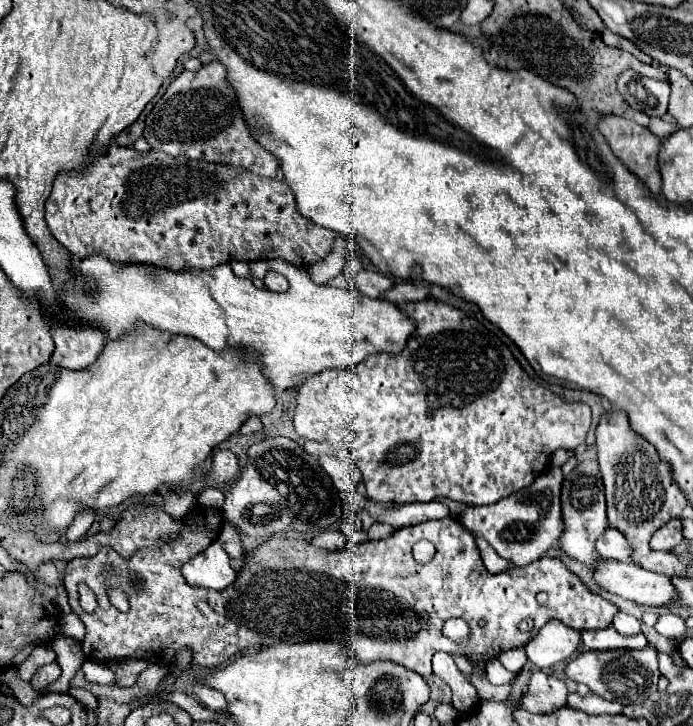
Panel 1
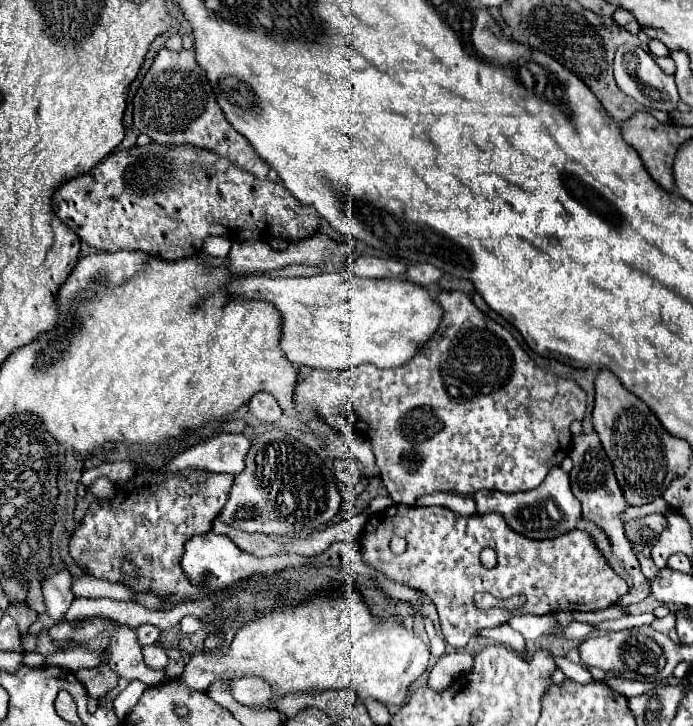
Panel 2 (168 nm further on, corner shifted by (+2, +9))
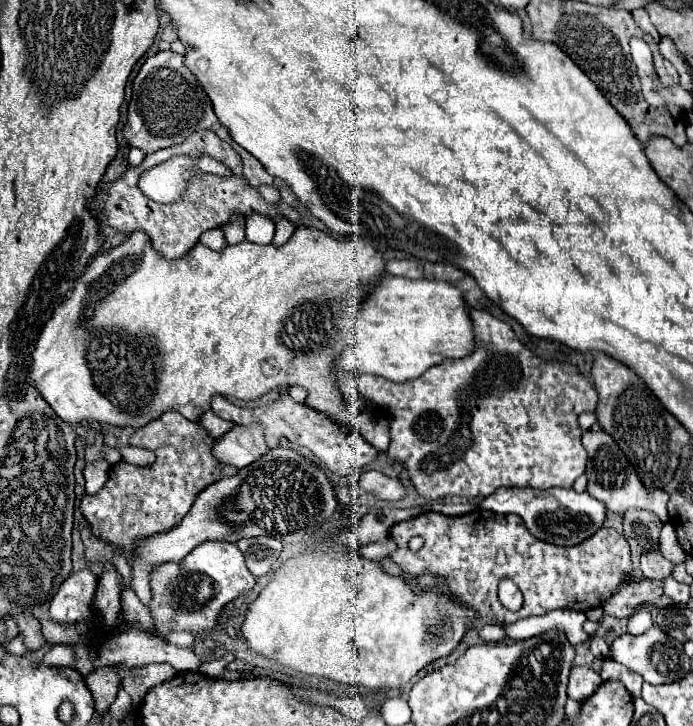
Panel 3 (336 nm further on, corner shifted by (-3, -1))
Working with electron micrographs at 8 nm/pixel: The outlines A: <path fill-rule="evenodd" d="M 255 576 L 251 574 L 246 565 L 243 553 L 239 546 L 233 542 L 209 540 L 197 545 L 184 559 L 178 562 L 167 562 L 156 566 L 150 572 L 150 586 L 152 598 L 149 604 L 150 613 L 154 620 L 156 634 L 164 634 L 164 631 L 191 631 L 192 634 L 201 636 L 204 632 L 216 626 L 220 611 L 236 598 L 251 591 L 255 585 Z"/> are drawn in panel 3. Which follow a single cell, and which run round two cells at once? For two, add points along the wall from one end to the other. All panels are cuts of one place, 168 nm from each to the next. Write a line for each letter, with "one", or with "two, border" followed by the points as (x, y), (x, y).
A: one

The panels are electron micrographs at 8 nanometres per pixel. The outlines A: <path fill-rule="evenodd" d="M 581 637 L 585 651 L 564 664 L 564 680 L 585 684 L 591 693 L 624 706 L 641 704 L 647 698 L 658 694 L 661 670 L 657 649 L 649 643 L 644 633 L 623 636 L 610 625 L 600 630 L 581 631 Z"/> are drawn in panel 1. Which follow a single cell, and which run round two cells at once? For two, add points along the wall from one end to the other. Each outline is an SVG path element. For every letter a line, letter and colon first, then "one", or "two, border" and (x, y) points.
A: two, border (648, 642), (642, 649), (617, 648), (601, 651), (585, 649)

